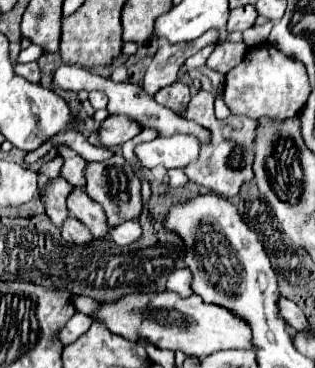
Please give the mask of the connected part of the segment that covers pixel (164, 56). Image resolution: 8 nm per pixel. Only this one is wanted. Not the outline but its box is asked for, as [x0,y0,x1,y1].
[142,29,218,97]

